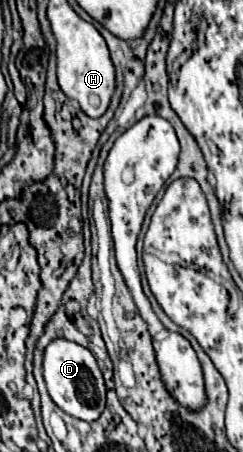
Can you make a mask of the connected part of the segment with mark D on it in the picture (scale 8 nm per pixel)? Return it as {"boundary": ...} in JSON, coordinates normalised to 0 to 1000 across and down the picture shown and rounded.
{"boundary":[[[239,748],[198,761],[181,779],[181,841],[214,889],[321,929],[387,934],[436,903],[436,850],[395,792],[370,774],[321,765],[313,757]]]}

